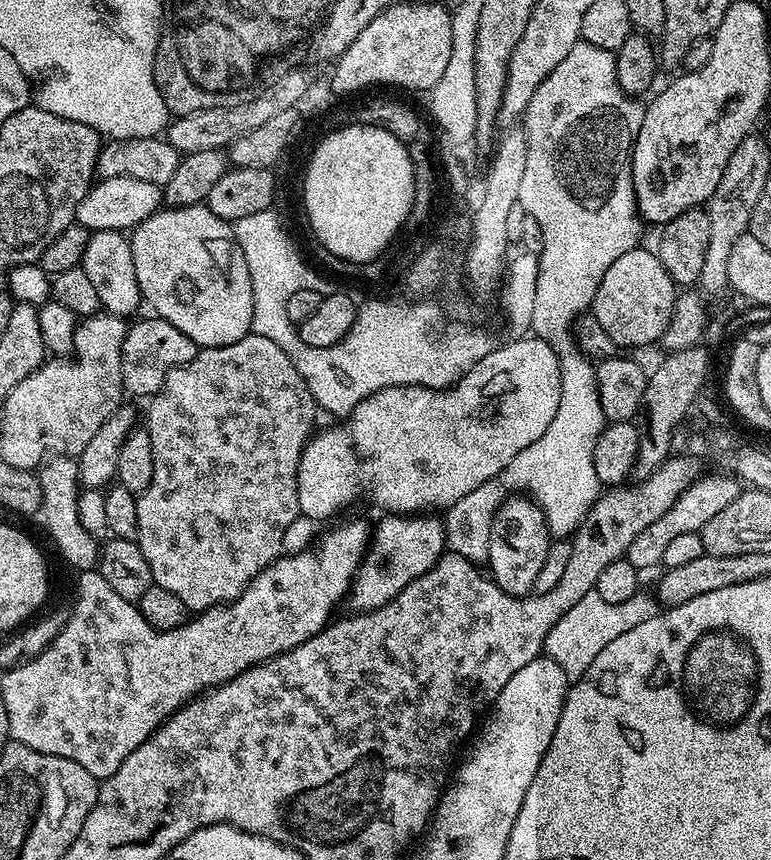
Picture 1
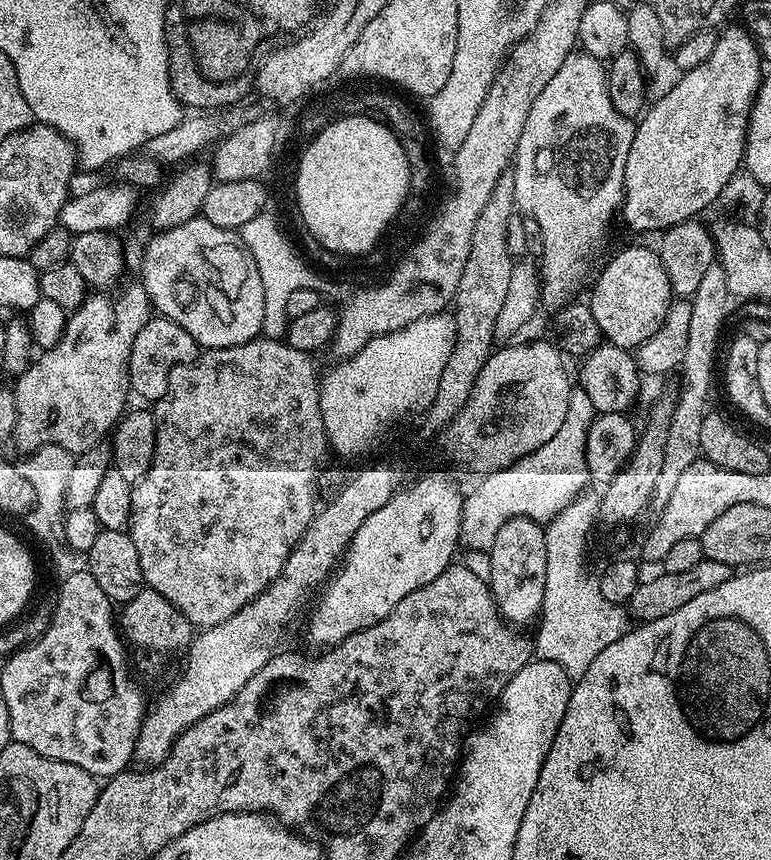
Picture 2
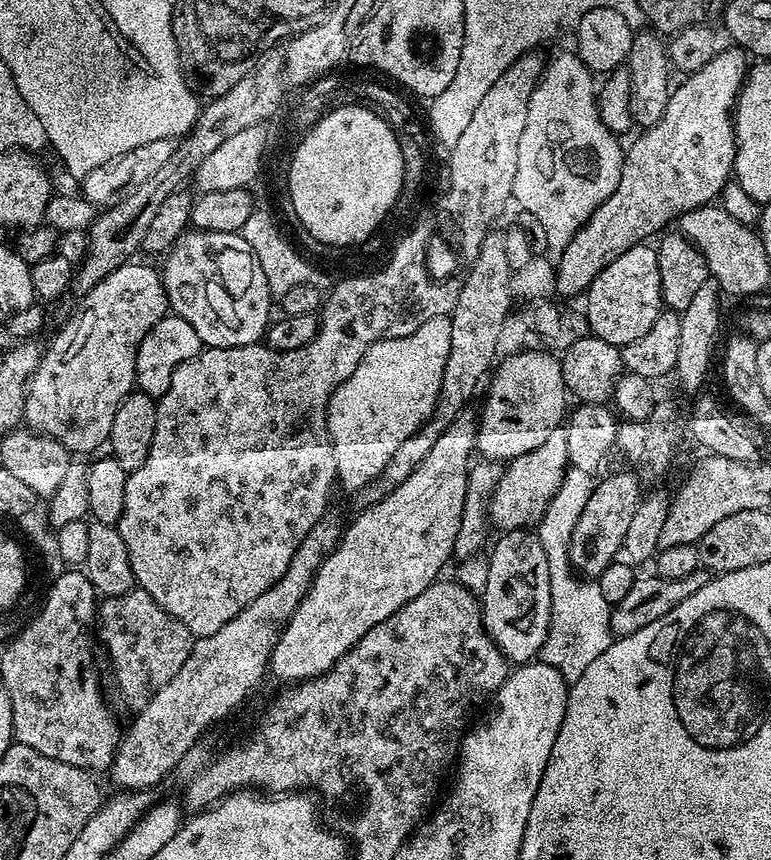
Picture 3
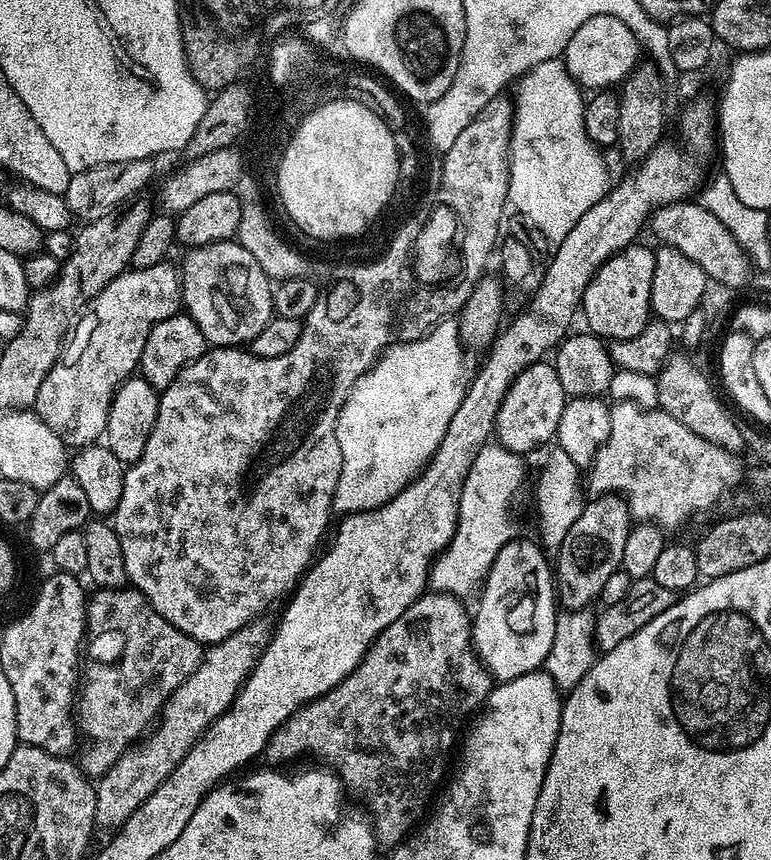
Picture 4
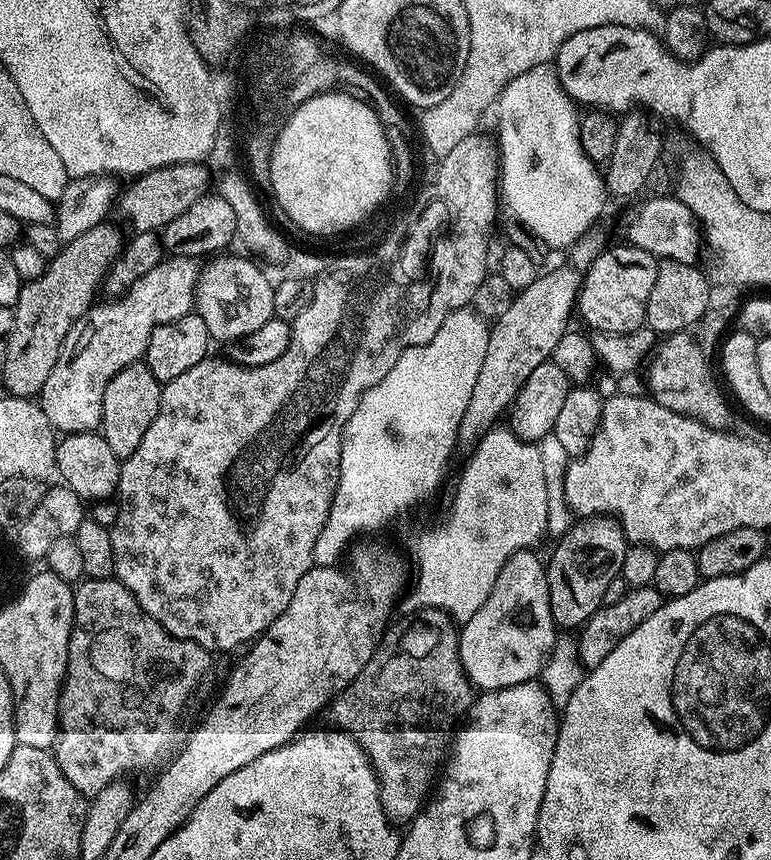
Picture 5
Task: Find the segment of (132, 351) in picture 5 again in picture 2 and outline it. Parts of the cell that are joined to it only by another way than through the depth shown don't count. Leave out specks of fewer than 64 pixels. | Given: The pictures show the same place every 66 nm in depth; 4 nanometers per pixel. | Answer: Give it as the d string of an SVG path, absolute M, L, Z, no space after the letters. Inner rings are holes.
M125 283L115 294L89 295L84 304L67 317L61 340L48 351L41 351L40 357L37 355L28 367L15 377L14 444L21 448L21 453L30 453L47 444L62 446L73 454L85 452L95 444L101 443L102 438L107 437L116 427L117 421L124 416L126 412L124 403L127 402L128 396L130 397L128 386L130 346L134 346L134 338L138 338L138 330L142 330L142 326L146 326L146 322L154 315L152 299L144 289L143 283L135 283Z

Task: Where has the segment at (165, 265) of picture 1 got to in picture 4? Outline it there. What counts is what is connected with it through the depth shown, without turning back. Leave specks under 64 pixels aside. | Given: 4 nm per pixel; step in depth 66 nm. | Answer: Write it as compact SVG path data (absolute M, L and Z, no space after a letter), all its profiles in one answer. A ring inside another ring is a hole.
M235 239L191 249L184 265L179 265L180 298L183 311L202 330L212 346L248 346L273 318L273 281L254 262L254 254Z

